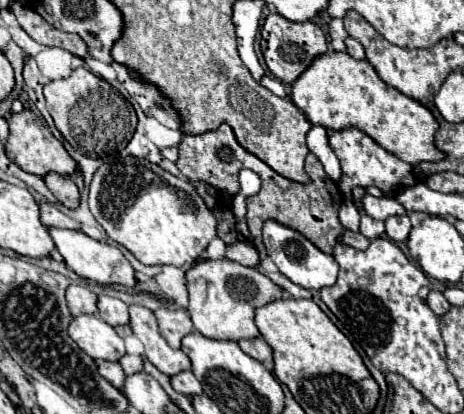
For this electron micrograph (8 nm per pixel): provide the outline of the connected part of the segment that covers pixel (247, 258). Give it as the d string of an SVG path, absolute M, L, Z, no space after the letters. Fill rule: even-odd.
M244 242L230 244L228 250L226 250L226 258L234 260L234 262L240 262L244 266L254 266L254 268L260 266L258 250L254 246L250 246L250 244L244 244Z

